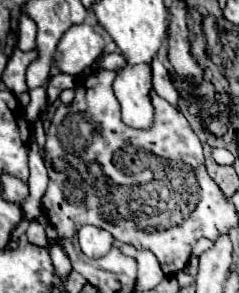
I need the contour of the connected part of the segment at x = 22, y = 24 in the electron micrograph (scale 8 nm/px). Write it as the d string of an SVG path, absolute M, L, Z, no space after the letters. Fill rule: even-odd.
M21 16L19 20L19 42L17 48L19 50L33 50L35 48L35 34L37 34L37 26L31 18Z

